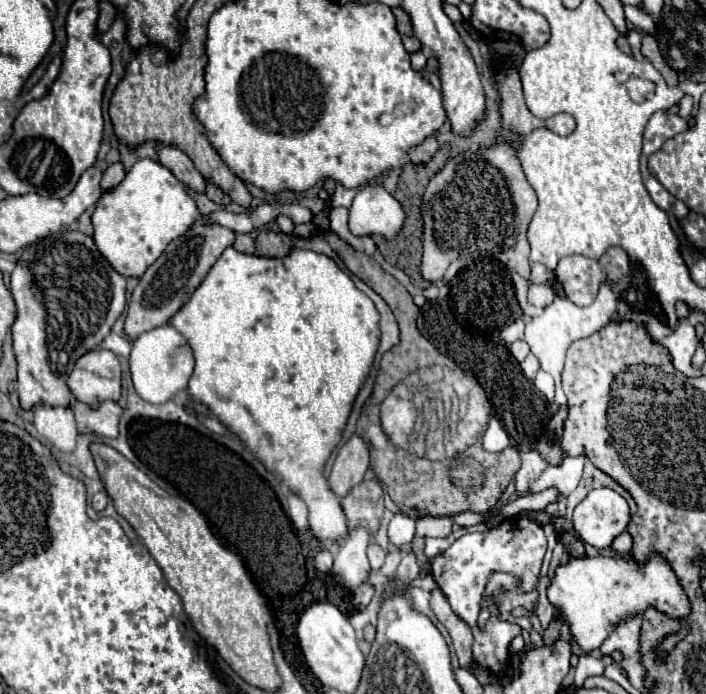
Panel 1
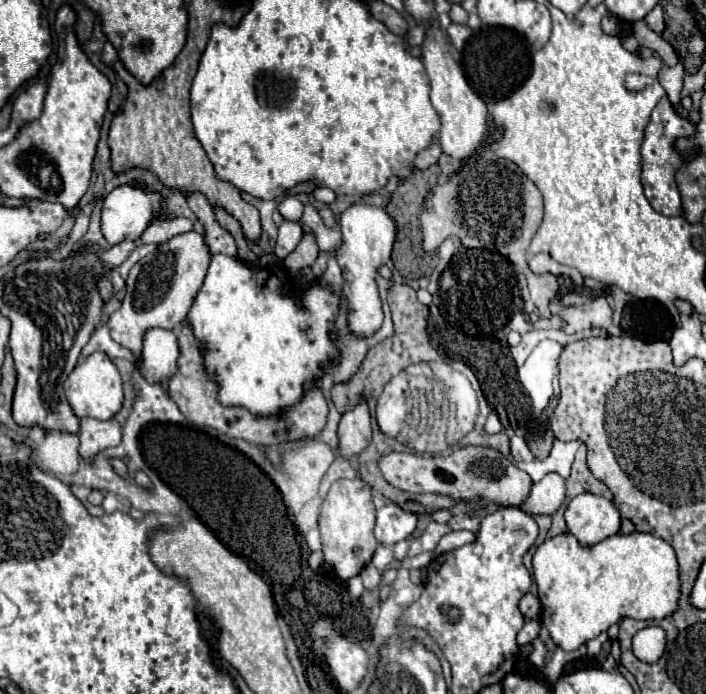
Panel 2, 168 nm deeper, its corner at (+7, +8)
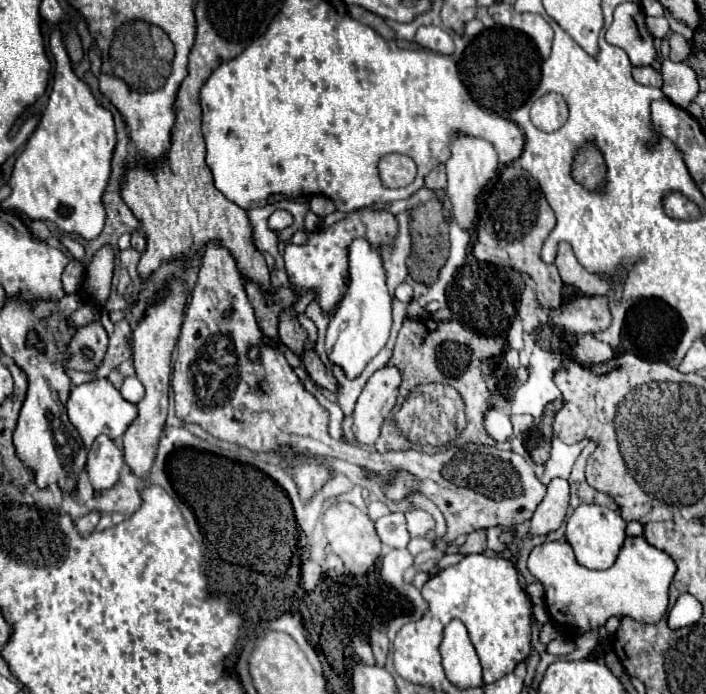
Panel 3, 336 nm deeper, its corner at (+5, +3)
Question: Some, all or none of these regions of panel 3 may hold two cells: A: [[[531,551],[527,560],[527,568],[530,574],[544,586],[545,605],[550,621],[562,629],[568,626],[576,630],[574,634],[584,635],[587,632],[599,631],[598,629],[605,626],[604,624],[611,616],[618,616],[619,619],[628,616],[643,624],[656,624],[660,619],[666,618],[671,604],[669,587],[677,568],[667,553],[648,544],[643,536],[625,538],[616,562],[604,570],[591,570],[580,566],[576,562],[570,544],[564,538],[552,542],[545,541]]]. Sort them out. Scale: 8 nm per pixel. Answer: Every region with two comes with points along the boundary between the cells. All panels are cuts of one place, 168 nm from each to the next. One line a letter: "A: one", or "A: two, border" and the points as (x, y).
A: one

